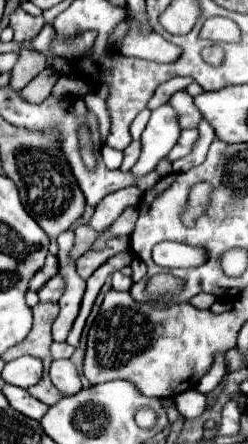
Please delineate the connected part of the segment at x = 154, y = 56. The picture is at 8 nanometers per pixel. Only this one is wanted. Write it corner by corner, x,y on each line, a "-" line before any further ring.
127,18
127,20
131,24
131,28
129,28
129,34
125,36
123,46
121,46
123,56
135,56
135,58
143,58
143,60
153,62
175,62
181,56
179,46
167,42
157,32
139,34
135,22
131,18

